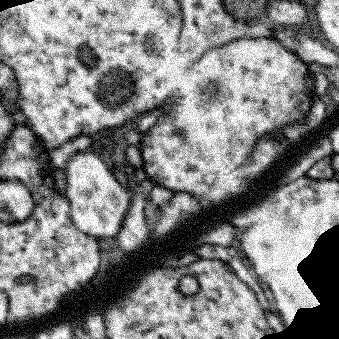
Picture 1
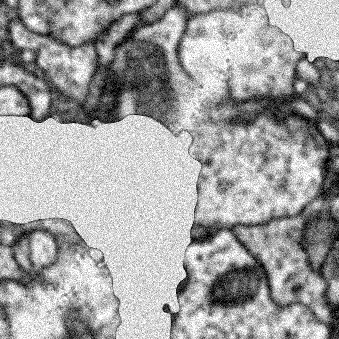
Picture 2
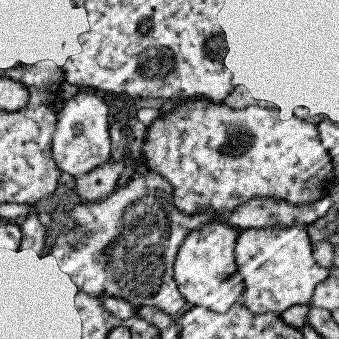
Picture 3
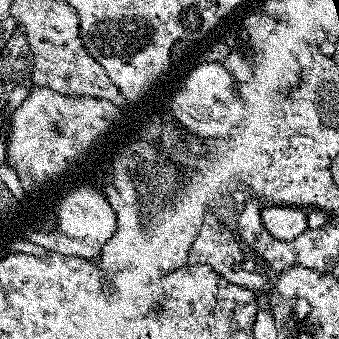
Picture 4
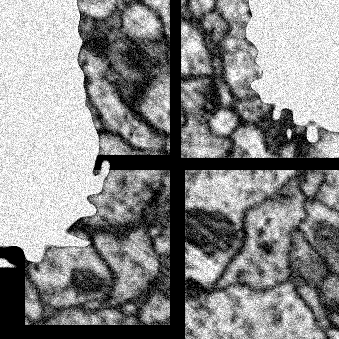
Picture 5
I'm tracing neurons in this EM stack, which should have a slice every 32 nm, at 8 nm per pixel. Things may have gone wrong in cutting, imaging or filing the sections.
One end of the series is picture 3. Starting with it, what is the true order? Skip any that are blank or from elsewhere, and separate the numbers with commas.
3, 1, 2, 4, 5

